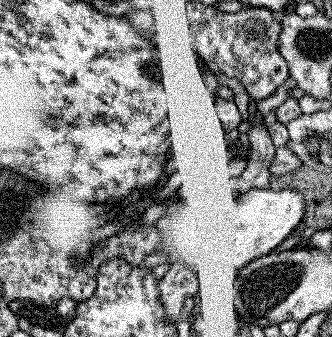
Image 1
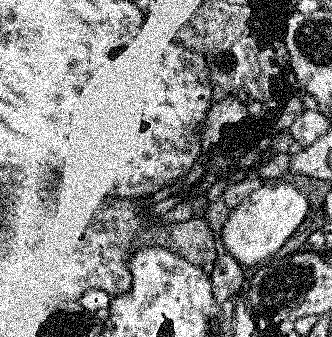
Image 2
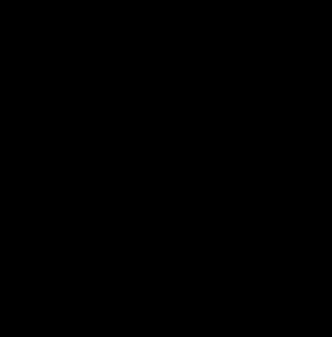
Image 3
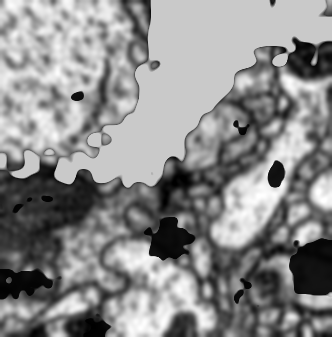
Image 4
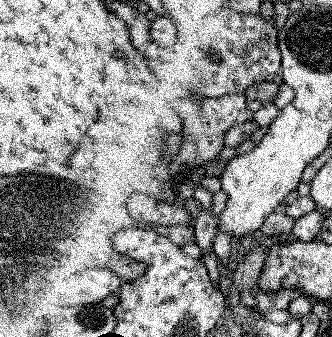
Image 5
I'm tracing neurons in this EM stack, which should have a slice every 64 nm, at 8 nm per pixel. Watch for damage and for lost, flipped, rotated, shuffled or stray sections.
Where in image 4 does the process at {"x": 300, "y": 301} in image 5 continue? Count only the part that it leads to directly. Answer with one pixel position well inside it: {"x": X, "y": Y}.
{"x": 292, "y": 317}

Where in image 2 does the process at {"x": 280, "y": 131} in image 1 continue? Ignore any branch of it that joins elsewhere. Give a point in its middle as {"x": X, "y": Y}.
{"x": 282, "y": 141}

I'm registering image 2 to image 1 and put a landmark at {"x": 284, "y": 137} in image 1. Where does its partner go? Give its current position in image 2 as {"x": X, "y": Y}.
{"x": 290, "y": 138}

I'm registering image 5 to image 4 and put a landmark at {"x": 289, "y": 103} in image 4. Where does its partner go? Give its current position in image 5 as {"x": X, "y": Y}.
{"x": 295, "y": 93}

